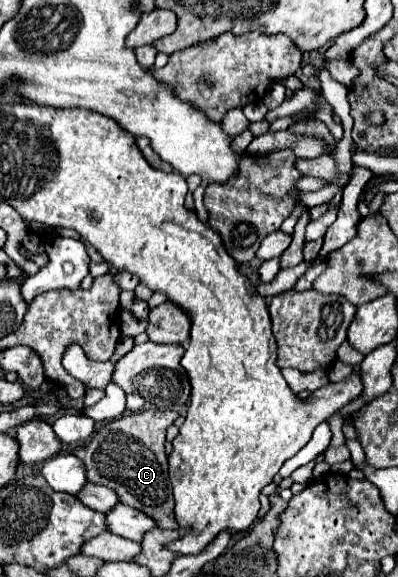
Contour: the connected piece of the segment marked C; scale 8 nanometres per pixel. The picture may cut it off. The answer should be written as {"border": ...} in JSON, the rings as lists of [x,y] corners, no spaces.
{"border":[[[142,410],[136,412],[136,416],[122,416],[112,422],[108,422],[104,428],[100,428],[90,442],[78,446],[74,454],[86,464],[86,474],[92,484],[108,486],[116,490],[122,498],[122,504],[128,504],[132,508],[138,508],[140,512],[152,516],[160,528],[180,528],[176,524],[176,516],[172,512],[174,500],[172,500],[172,486],[168,480],[168,458],[164,452],[164,442],[166,442],[166,428],[174,424],[178,418],[178,412],[174,410]]]}

